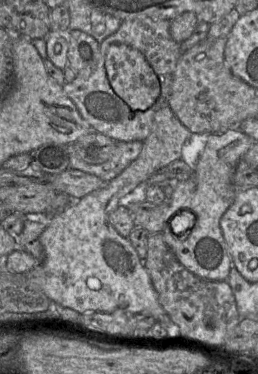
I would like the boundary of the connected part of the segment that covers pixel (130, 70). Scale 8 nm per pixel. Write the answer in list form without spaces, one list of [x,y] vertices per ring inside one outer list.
[[[121,43],[111,44],[106,52],[104,67],[112,89],[131,109],[146,111],[158,100],[159,79],[139,50]]]

